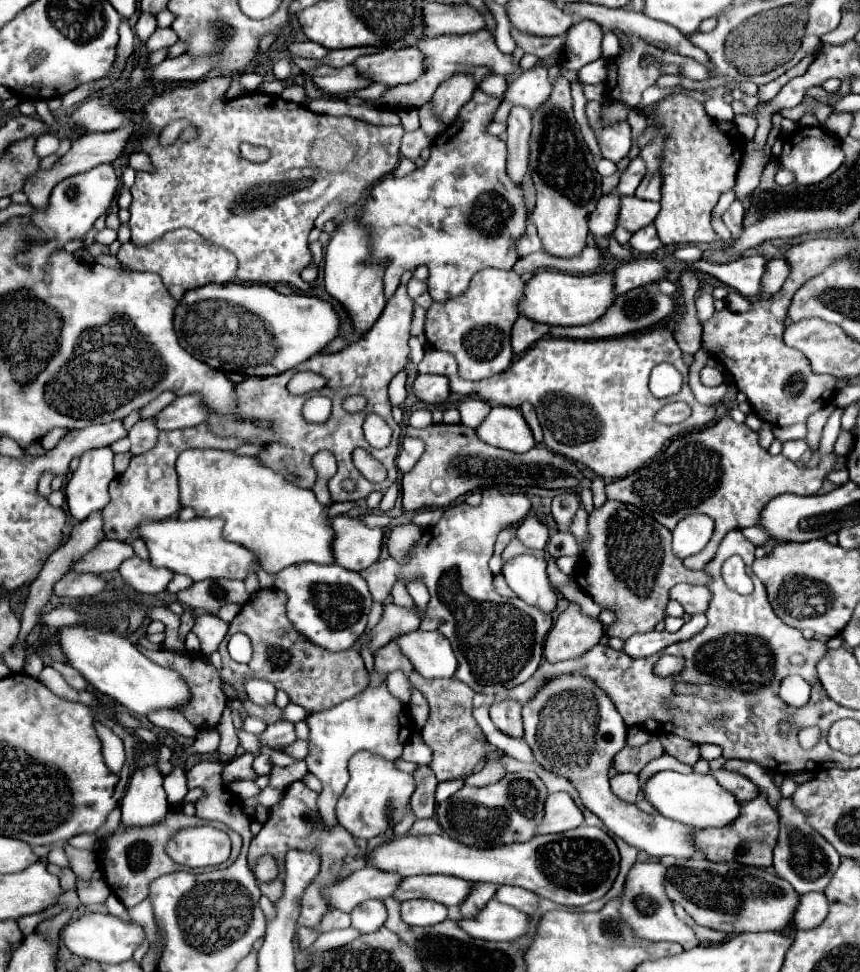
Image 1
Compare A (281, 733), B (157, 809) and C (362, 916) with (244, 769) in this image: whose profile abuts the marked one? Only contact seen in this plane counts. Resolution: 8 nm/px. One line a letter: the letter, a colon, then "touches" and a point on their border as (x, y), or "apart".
A: apart
B: apart
C: apart

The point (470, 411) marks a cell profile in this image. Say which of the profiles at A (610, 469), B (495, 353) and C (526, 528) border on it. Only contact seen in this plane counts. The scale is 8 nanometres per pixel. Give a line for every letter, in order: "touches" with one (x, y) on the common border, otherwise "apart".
A: touches (482, 398)
B: apart
C: apart

